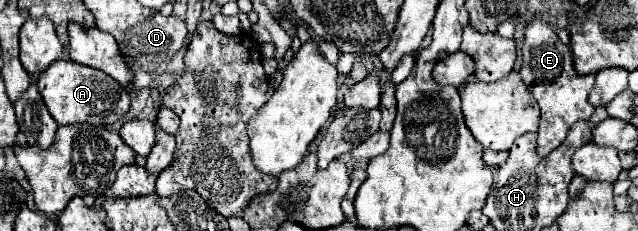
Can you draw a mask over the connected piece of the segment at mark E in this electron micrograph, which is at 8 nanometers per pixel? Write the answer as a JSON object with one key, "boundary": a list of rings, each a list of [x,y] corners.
{"boundary":[[[533,20],[525,28],[525,44],[523,44],[523,66],[521,78],[527,88],[533,92],[539,108],[541,108],[541,124],[539,124],[539,140],[537,152],[539,156],[547,156],[555,150],[567,136],[569,128],[577,120],[589,120],[593,114],[593,104],[589,104],[589,92],[595,84],[595,74],[581,76],[575,72],[571,62],[571,50],[567,44],[559,40],[557,34],[545,22]]]}

